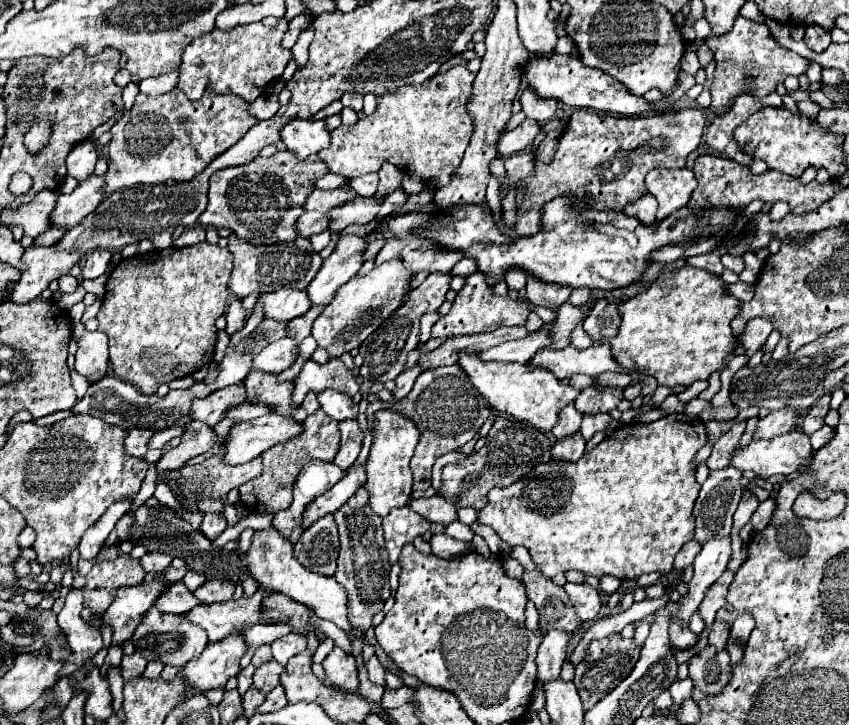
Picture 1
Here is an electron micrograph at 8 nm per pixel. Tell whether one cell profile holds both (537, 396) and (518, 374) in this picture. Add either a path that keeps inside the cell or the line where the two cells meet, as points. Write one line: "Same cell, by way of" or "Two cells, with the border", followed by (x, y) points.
Same cell, by way of (524, 380)

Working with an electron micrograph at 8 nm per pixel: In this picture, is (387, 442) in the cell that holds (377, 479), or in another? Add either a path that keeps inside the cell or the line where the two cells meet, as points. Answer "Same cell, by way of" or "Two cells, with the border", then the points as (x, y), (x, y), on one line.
Same cell, by way of (377, 461)

